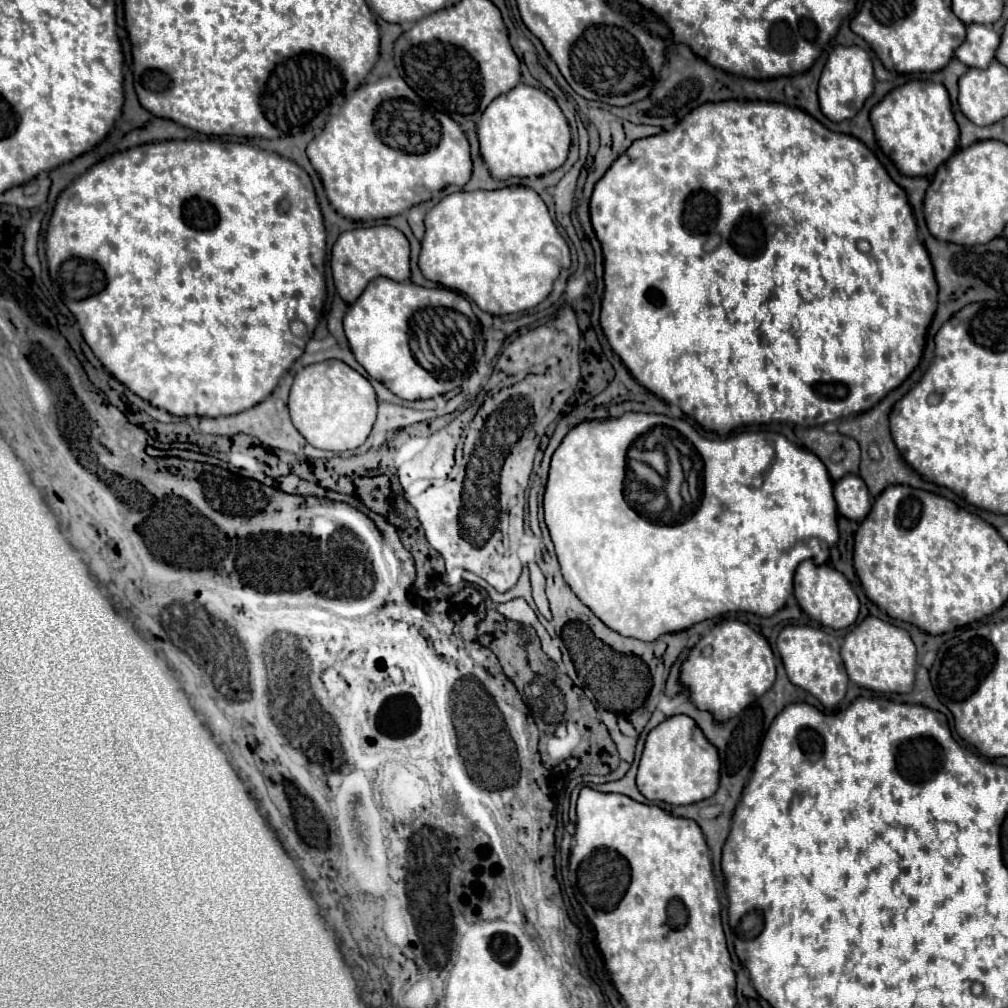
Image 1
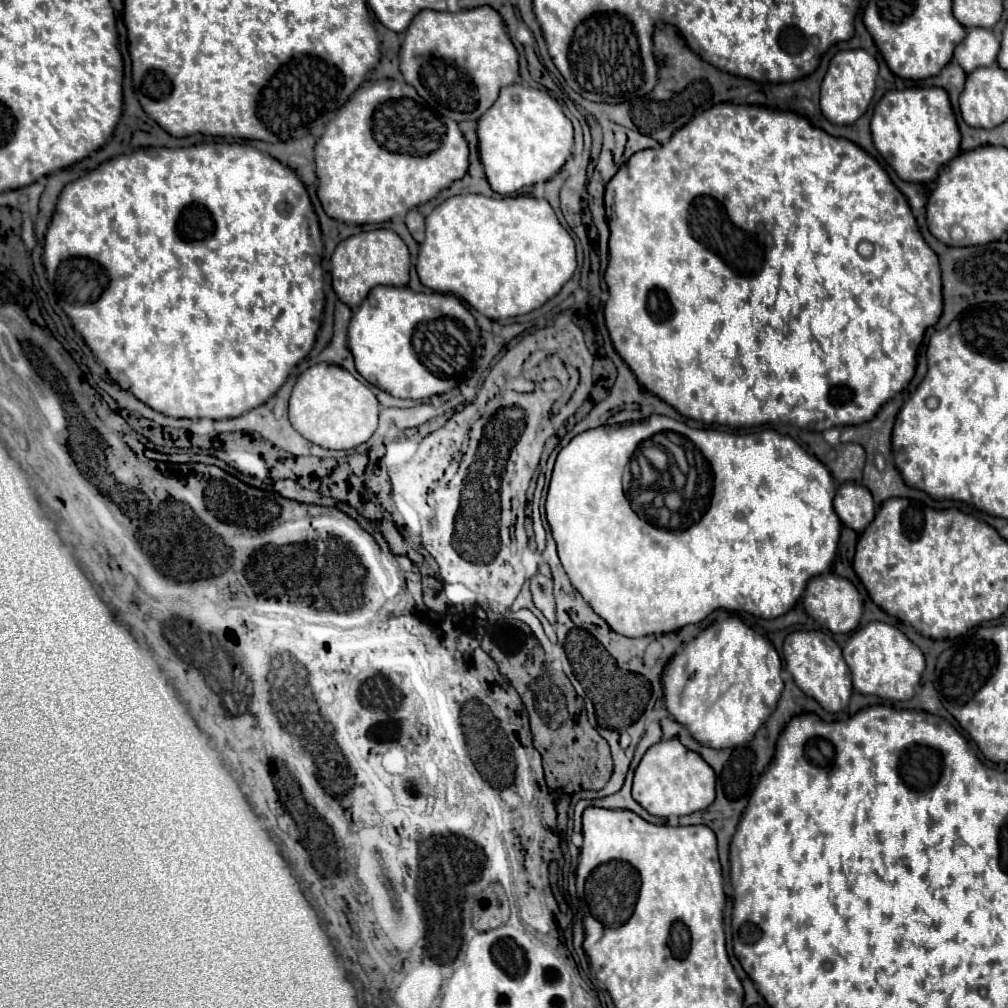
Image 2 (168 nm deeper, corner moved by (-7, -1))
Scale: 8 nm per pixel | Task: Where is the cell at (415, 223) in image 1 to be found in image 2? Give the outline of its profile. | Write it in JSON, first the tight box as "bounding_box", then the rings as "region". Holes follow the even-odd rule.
{"bounding_box":[406,210,424,244],"region":[[[410,210],[410,212],[406,214],[406,226],[408,226],[412,238],[414,238],[418,244],[422,244],[422,242],[424,242],[424,216],[422,216],[418,210]]]}

